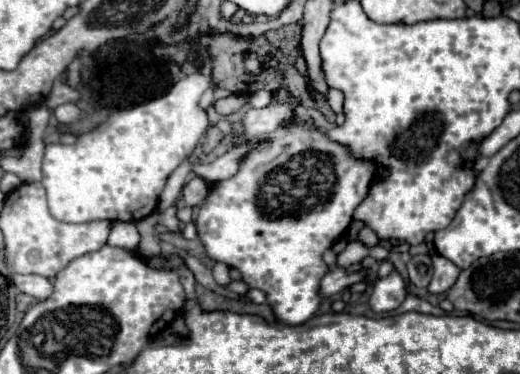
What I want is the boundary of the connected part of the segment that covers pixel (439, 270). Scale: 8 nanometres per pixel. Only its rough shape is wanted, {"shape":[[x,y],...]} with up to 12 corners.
{"shape":[[433,255],[433,279],[427,291],[441,295],[459,277],[459,267]]}

